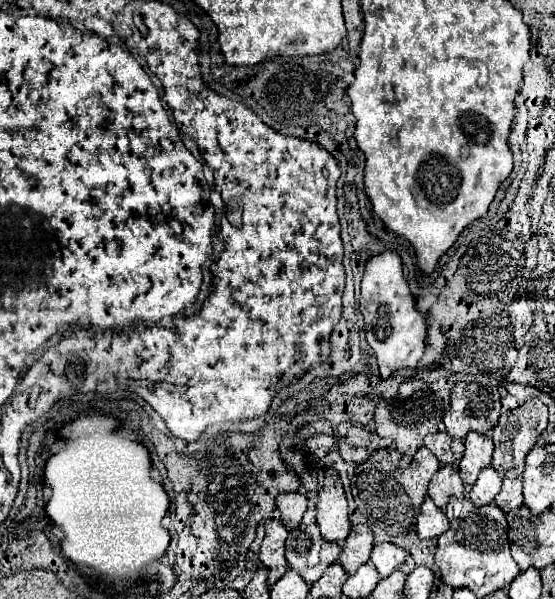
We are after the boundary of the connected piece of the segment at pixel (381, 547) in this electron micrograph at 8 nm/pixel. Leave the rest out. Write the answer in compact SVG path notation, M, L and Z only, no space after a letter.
M382 542L376 544L370 556L370 562L376 566L376 570L380 572L380 578L390 576L396 568L400 568L404 564L408 556L408 550L402 546L396 546L392 542Z

